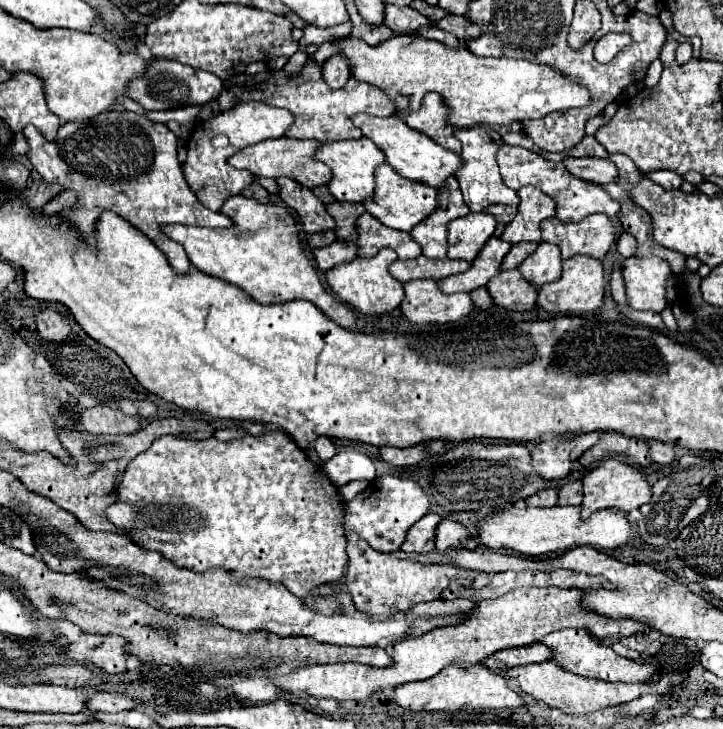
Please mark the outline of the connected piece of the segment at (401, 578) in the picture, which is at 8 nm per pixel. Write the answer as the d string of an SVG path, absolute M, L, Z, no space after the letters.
M356 534L348 536L348 574L346 586L352 594L354 606L366 616L394 616L398 612L408 612L420 602L430 602L440 596L442 590L456 582L466 588L482 588L490 582L490 576L484 572L460 570L444 564L422 564L412 560L400 560L394 554L376 552Z

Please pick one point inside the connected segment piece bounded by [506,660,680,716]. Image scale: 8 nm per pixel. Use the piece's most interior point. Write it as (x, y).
(556, 687)

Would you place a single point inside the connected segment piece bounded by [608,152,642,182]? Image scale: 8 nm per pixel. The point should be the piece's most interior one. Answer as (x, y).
(628, 171)

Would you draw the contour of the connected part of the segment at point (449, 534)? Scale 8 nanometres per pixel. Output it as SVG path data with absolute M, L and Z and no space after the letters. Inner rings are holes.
M442 520L436 528L436 550L444 552L446 548L468 548L474 550L478 546L476 538L466 530L464 524L454 520Z

